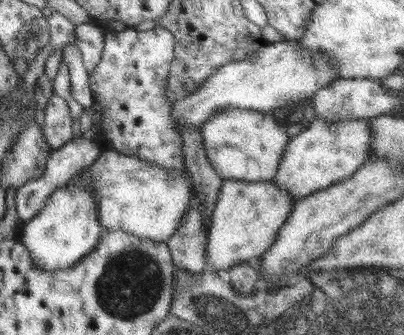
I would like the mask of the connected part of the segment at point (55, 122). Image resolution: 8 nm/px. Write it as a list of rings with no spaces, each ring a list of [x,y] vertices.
[[[53,94],[52,99],[46,104],[44,110],[44,127],[43,134],[45,140],[51,149],[58,150],[66,142],[73,139],[72,122],[69,107],[64,99]]]

